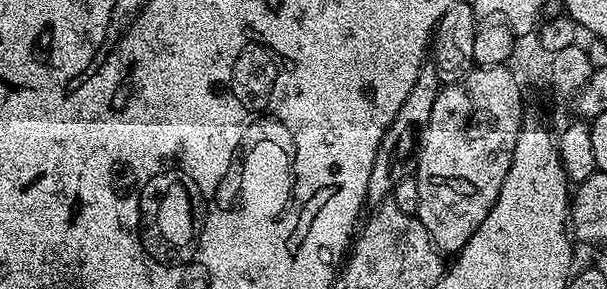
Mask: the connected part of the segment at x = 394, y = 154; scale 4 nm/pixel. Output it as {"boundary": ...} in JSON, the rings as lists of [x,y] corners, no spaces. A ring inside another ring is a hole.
{"boundary":[[[428,63],[420,70],[418,79],[414,79],[414,87],[410,87],[410,95],[406,95],[406,103],[398,107],[398,115],[394,115],[394,123],[382,135],[382,143],[378,147],[378,155],[374,159],[374,167],[370,171],[370,183],[368,184],[368,201],[379,203],[389,200],[401,179],[409,172],[414,158],[418,152],[418,138],[430,119],[430,111],[434,107],[436,97],[441,91],[440,80],[436,74],[436,68]]]}

